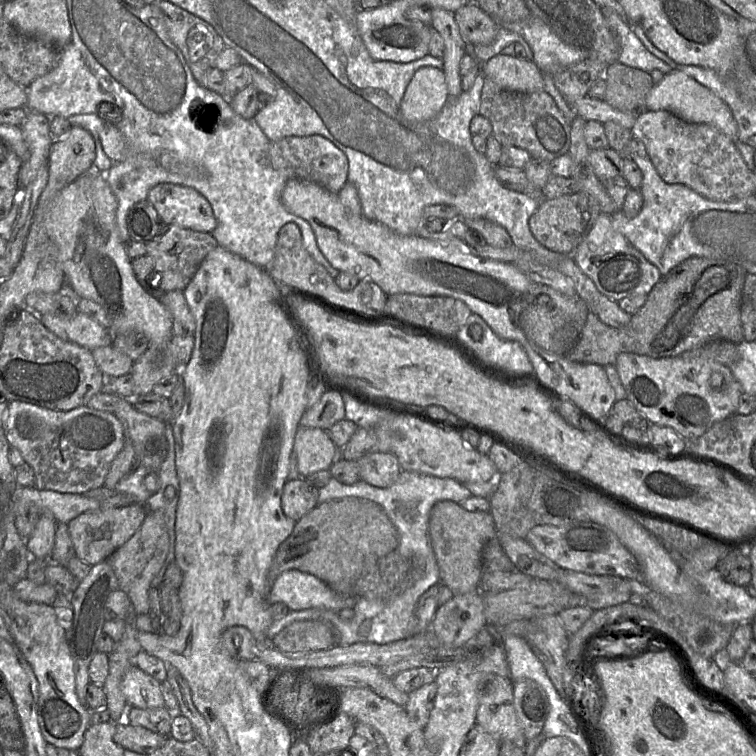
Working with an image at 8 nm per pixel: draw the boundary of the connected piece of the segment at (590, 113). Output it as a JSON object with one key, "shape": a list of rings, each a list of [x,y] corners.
{"shape":[[[589,96],[579,98],[574,103],[569,104],[574,108],[577,115],[586,121],[593,120],[602,124],[615,122],[630,131],[637,119],[637,116],[621,112],[604,100],[590,98]]]}

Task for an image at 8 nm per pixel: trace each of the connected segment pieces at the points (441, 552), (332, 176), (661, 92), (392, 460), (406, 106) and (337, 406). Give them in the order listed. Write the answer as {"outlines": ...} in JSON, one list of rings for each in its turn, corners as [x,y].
{"outlines":[[[[441,501],[433,506],[429,516],[431,547],[440,570],[441,582],[454,596],[480,591],[482,552],[486,543],[496,535],[494,518],[489,511],[470,512],[453,501]]],[[[321,135],[290,136],[271,141],[267,163],[280,172],[286,172],[288,179],[311,181],[337,195],[348,182],[347,157],[329,139]]],[[[674,68],[669,73],[665,74],[662,80],[652,87],[646,99],[646,107],[647,110],[650,111],[668,111],[687,123],[711,126],[734,143],[738,142],[737,122],[735,121],[729,107],[713,92],[677,68]]],[[[372,452],[356,460],[361,481],[377,488],[390,487],[403,472],[397,457],[390,452]]],[[[421,67],[413,75],[401,101],[401,113],[411,122],[428,121],[439,114],[449,99],[444,70]]],[[[325,391],[315,405],[306,408],[300,419],[299,427],[327,430],[343,419],[346,418],[341,393]]]]}

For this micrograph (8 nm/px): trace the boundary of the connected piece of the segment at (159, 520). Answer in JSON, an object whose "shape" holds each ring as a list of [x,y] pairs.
{"shape":[[[149,511],[136,533],[105,560],[111,564],[119,583],[118,589],[127,594],[135,616],[150,612],[149,591],[167,551],[168,534],[163,516],[159,512]]]}

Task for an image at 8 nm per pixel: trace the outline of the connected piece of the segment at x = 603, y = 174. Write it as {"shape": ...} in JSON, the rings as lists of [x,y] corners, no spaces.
{"shape":[[[610,148],[594,149],[589,151],[589,161],[598,180],[611,197],[616,212],[622,211],[630,188],[624,178],[621,154]]]}

